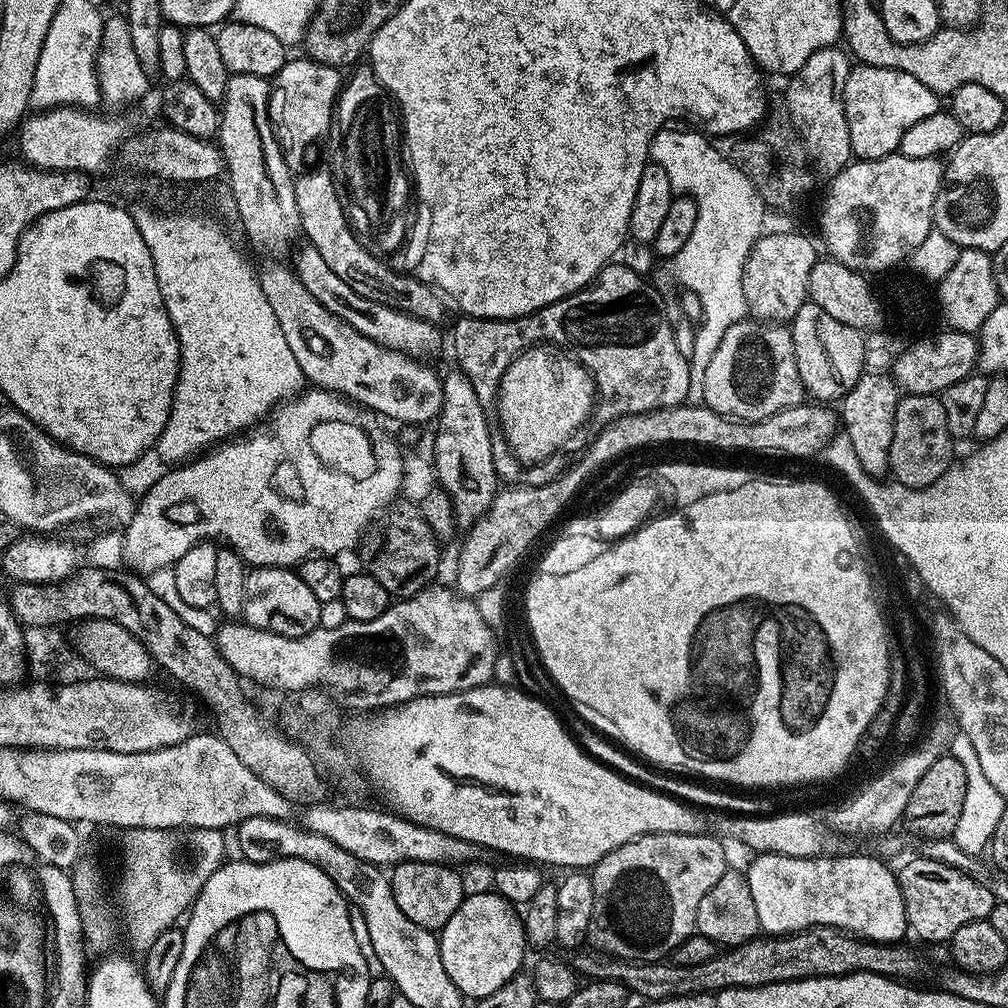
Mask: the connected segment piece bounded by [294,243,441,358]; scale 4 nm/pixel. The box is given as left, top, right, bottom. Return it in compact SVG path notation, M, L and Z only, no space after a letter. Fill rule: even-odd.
M305 243L303 247L296 252L296 276L302 282L302 286L306 286L306 290L310 290L310 294L314 294L314 298L318 298L318 302L322 302L326 310L330 310L330 314L342 318L342 322L354 326L358 334L366 334L366 338L378 342L383 348L406 352L409 356L420 358L425 355L423 352L432 352L439 346L441 329L437 325L394 310L382 302L362 298L358 290L350 290L350 286L346 286L346 282L342 282L342 278L338 278L338 274L334 274L330 266L326 266L322 254L318 254L318 250L314 250L312 244Z

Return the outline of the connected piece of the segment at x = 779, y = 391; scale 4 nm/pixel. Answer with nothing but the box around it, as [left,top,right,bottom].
[704,318,805,420]

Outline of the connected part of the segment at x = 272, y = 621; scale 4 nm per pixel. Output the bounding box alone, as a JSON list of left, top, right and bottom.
[242,567,320,636]

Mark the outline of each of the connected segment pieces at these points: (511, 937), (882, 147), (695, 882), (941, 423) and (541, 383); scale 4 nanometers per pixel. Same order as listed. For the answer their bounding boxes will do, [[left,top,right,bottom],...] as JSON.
[[438,890,524,1001],[844,63,941,160],[587,832,729,962],[890,395,954,488],[496,345,595,464]]

